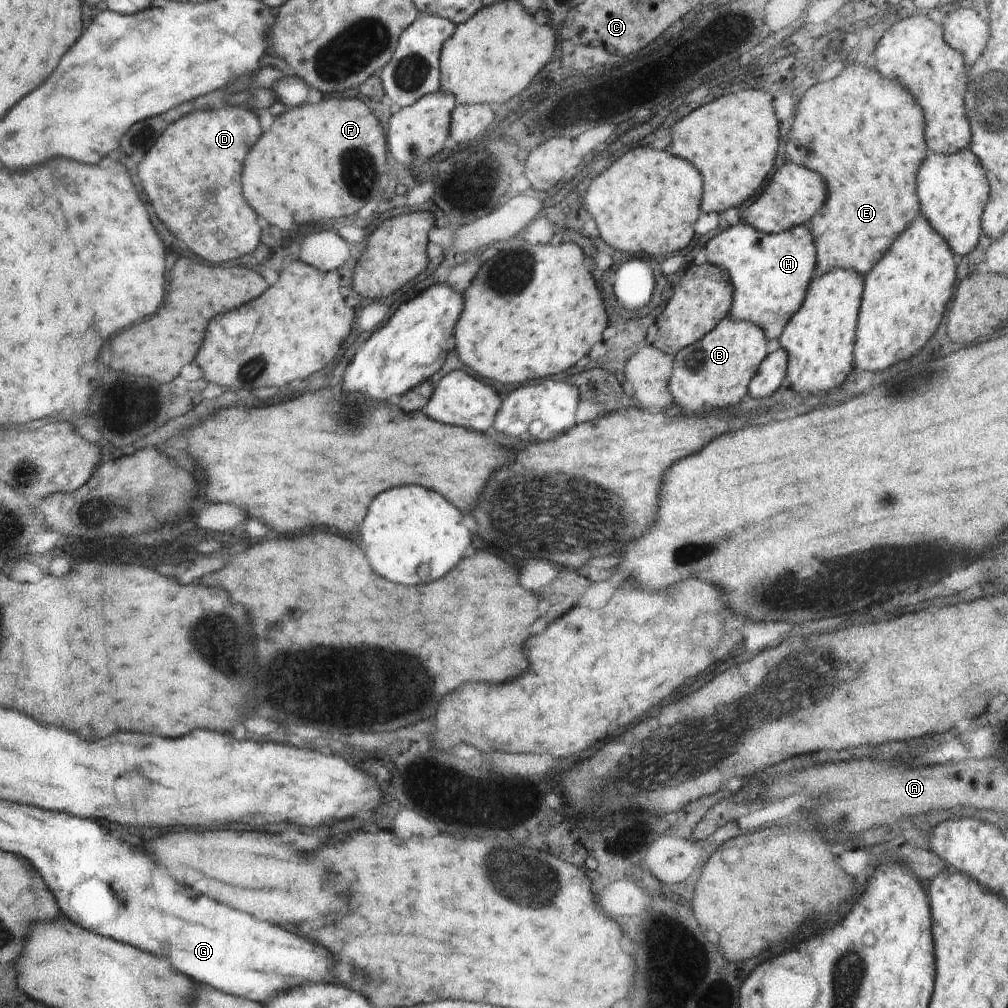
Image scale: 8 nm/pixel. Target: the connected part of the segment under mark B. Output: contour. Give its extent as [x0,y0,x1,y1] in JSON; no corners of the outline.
[668,316,768,415]

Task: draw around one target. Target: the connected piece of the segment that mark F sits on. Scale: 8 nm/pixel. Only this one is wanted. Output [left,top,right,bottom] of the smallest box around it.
[242,98,391,231]

